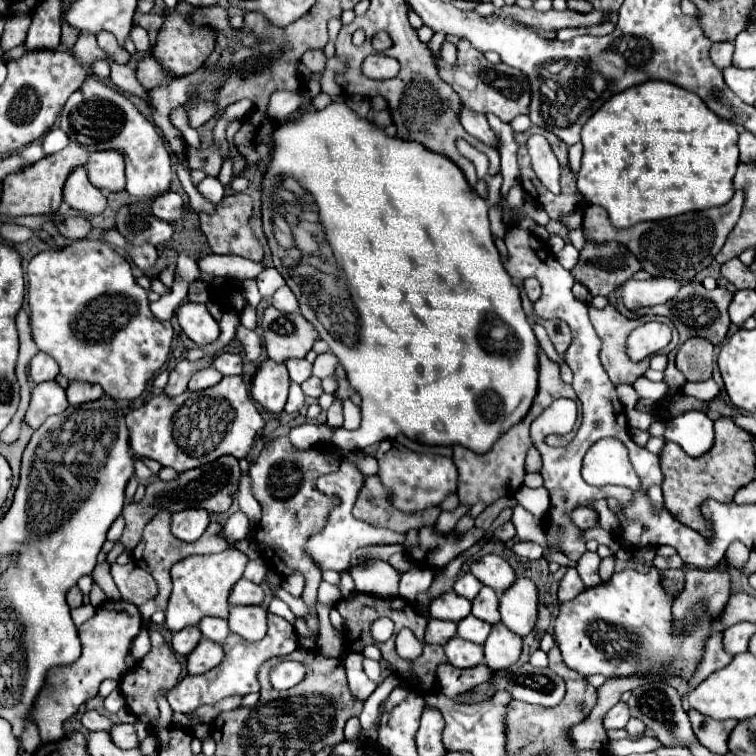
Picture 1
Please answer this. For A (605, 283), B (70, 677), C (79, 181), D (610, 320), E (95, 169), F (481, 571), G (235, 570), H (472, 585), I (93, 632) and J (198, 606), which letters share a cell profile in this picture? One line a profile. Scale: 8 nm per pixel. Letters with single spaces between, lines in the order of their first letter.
A
B I
C
D
E
F
G J
H

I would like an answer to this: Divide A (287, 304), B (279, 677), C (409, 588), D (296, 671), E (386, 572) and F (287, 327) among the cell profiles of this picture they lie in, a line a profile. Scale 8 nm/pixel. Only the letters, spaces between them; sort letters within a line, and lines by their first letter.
A
B D
C
E
F

